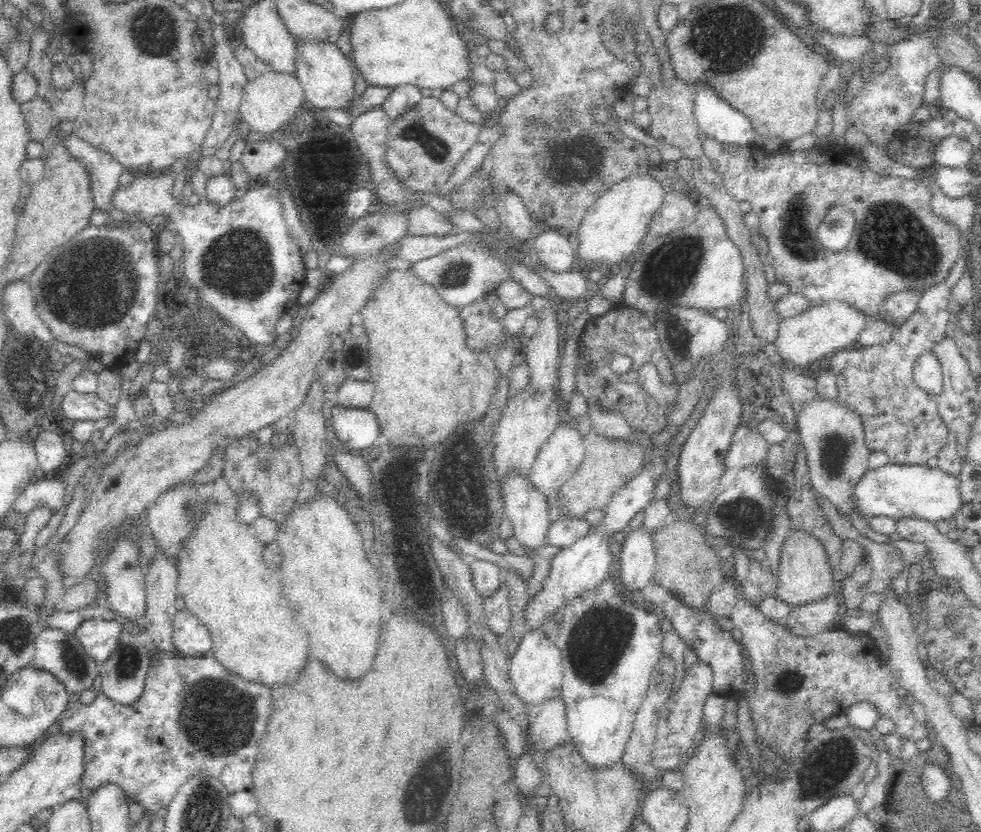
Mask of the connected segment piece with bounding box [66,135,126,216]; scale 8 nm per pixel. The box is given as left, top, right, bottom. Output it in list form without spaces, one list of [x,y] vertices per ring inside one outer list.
[[[72,135],[67,140],[67,147],[71,152],[79,153],[84,161],[88,162],[95,170],[94,197],[96,208],[108,216],[112,216],[116,211],[116,196],[120,192],[120,176],[126,171],[122,164],[112,159],[108,153],[102,153],[97,148],[90,145],[89,142]]]

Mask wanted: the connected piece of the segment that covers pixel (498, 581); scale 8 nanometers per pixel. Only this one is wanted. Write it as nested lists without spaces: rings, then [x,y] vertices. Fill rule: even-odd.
[[[475,558],[470,559],[468,565],[473,574],[473,585],[481,597],[492,596],[505,585],[503,570],[495,562]]]

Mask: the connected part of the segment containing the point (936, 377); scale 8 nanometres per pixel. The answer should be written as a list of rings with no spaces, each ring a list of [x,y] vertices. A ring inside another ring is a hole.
[[[921,349],[912,362],[913,380],[920,388],[935,397],[942,388],[941,364],[930,349]]]

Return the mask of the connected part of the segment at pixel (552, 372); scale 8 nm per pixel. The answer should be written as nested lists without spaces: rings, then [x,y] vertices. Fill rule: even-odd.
[[[533,296],[530,308],[533,313],[539,318],[538,330],[531,336],[526,343],[525,352],[527,354],[527,362],[529,363],[529,376],[539,388],[548,388],[549,385],[554,385],[558,382],[557,373],[559,368],[560,352],[560,316],[559,302],[551,302],[548,297]]]

